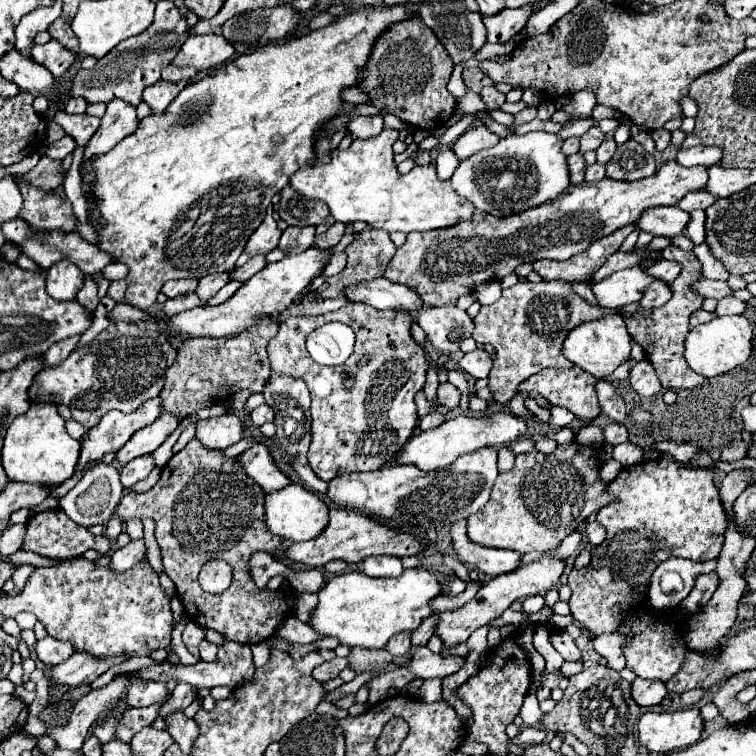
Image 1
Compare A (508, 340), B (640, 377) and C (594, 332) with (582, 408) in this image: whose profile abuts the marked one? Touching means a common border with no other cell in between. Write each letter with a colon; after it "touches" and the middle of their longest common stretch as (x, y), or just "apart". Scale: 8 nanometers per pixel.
A: touches (541, 370)
B: apart
C: touches (585, 371)

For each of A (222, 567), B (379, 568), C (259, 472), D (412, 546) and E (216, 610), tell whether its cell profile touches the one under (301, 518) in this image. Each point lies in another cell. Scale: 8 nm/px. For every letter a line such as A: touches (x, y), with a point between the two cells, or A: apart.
A: apart
B: apart
C: touches (278, 488)
D: touches (316, 534)
E: touches (265, 521)

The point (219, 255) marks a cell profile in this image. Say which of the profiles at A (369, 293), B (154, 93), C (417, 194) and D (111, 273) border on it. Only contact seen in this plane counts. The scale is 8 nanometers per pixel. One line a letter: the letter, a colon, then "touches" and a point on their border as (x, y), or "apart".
A: apart
B: touches (171, 101)
C: touches (300, 168)
D: touches (123, 264)

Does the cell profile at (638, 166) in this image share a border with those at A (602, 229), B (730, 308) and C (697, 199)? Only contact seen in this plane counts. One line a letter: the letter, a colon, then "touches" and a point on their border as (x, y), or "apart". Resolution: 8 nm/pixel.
A: touches (632, 180)
B: apart
C: apart

